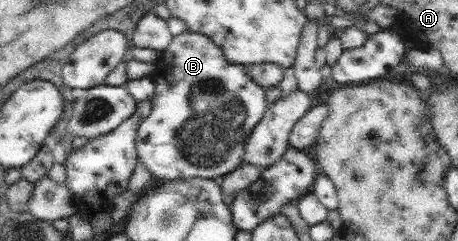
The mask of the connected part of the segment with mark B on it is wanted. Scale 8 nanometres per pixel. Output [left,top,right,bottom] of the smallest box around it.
[135,30,268,180]

